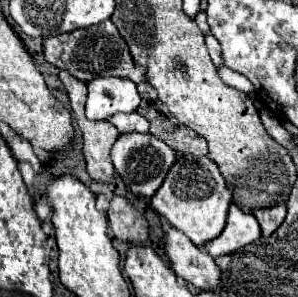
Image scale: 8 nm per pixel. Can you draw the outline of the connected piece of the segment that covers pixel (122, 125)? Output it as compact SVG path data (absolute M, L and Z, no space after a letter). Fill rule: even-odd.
M118 113L108 119L120 133L148 133L148 121L138 113Z

